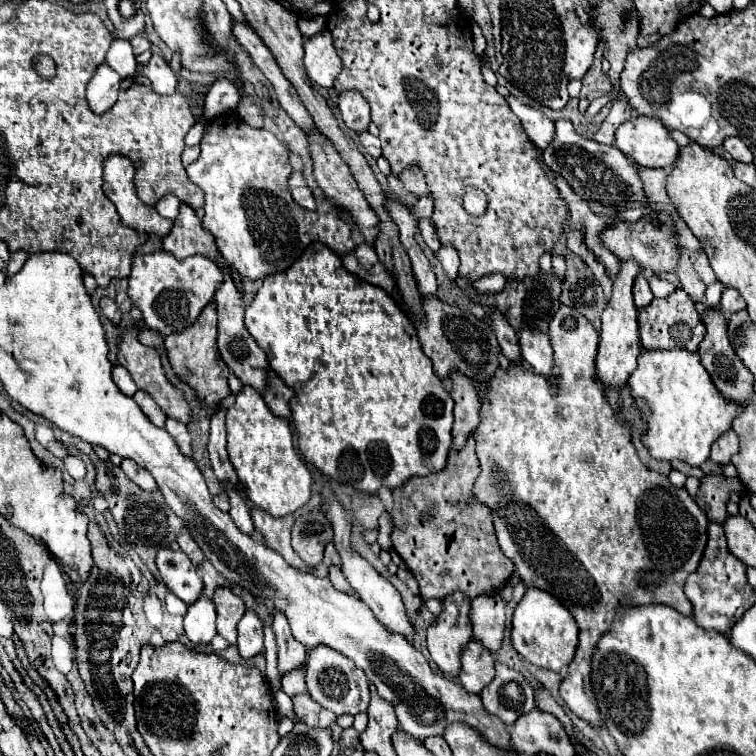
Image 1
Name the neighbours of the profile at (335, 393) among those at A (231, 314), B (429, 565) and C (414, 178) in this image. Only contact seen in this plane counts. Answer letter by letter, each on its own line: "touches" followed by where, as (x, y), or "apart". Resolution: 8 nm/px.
A: touches (255, 338)
B: touches (427, 474)
C: apart

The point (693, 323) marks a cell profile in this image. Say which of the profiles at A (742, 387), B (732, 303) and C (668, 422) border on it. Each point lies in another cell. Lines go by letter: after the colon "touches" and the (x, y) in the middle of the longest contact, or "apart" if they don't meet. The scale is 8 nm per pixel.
A: touches (705, 330)
B: apart
C: touches (669, 348)

